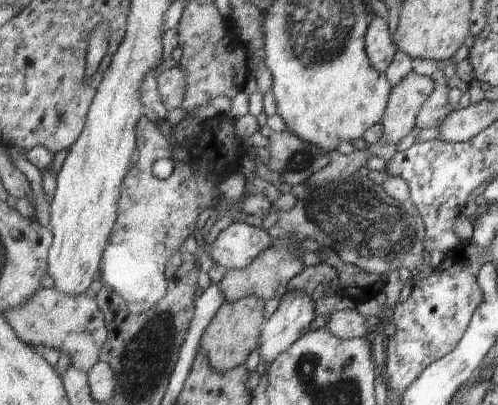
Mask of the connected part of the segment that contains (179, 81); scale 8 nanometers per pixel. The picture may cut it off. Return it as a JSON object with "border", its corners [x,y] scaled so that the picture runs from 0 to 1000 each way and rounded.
{"border":[[[357,160],[323,180],[315,198],[315,220],[335,272],[365,264],[376,230],[371,170]]]}

